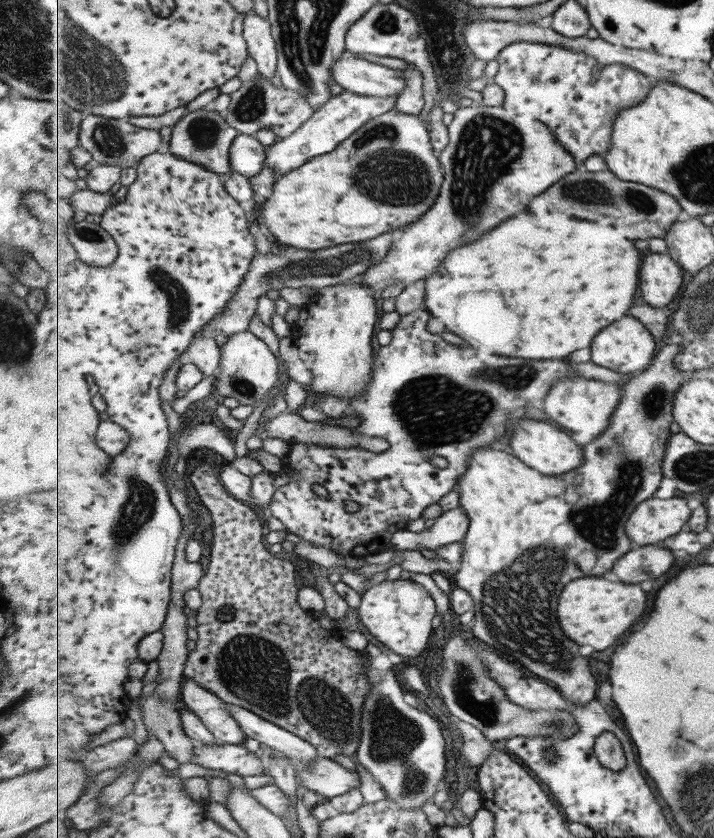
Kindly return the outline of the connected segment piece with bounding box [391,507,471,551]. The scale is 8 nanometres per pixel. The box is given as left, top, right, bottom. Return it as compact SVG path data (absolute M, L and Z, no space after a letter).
M458 507L442 512L431 526L420 532L408 529L395 531L392 546L395 550L435 550L441 546L456 543L466 538L471 519L465 509Z

